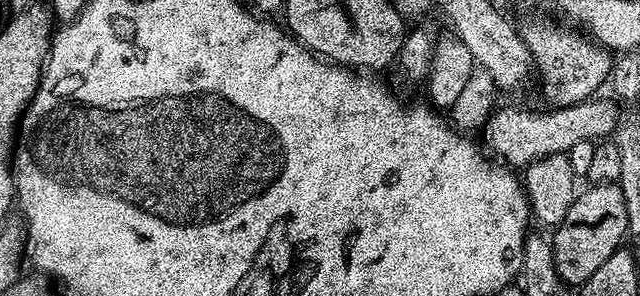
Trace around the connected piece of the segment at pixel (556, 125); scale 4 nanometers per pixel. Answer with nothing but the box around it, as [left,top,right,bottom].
[485,99,617,167]

